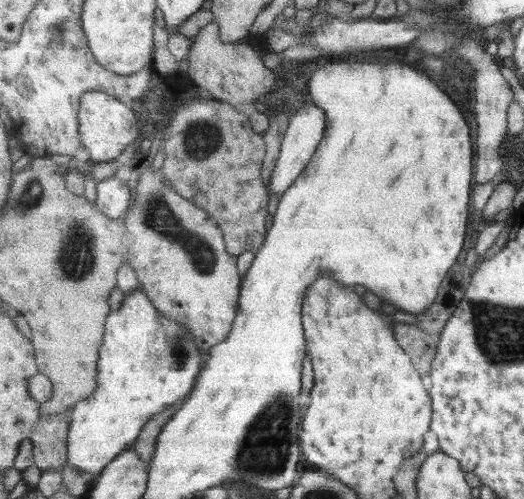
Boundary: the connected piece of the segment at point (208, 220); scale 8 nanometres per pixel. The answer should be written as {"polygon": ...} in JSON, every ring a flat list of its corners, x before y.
{"polygon":[[148,166,144,170,138,179,136,198,131,204,126,224,128,232,134,234,134,246,130,248,128,262,139,274,140,288,161,313,186,327,198,340,200,348,210,350,224,342,231,334,239,312,243,276,239,271,239,258,227,251,223,230,216,219,167,186,162,167,156,171]]}

